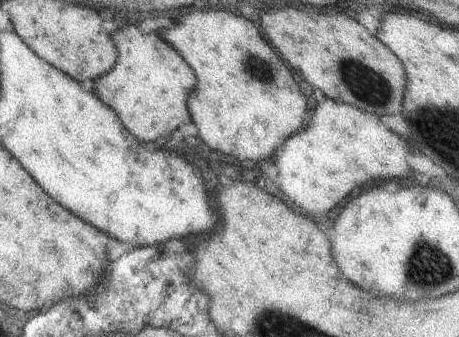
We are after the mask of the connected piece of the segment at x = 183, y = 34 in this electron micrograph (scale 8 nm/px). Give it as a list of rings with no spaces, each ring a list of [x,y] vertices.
[[[197,10],[176,20],[171,30],[163,29],[157,34],[195,74],[195,86],[187,94],[187,110],[198,137],[211,150],[239,160],[270,161],[289,136],[307,126],[312,112],[291,72],[283,66],[273,48],[261,40],[255,26],[241,16],[227,10]]]

